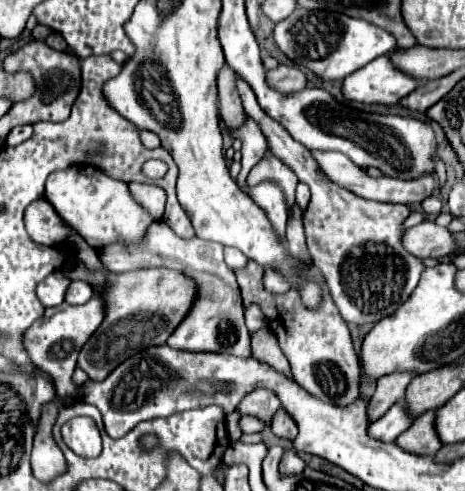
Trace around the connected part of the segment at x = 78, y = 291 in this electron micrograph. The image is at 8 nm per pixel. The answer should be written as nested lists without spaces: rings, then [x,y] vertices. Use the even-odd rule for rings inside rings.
[[[71,281],[69,289],[67,289],[67,295],[65,295],[65,301],[69,305],[83,305],[83,303],[87,303],[91,299],[91,295],[93,295],[93,289],[91,289],[89,283]]]

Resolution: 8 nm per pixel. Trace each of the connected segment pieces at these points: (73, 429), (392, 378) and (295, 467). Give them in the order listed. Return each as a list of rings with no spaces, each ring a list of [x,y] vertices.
[[[75,417],[61,427],[61,435],[65,445],[81,455],[81,457],[94,458],[102,451],[102,438],[93,419],[89,417]]]
[[[411,371],[409,373],[391,373],[391,375],[385,375],[377,381],[377,391],[369,399],[369,407],[367,407],[371,421],[385,415],[385,411],[393,403],[399,403],[405,397],[407,385],[411,383],[411,379],[415,375],[417,373],[411,373]]]
[[[285,449],[285,455],[281,457],[281,473],[291,475],[291,473],[299,473],[305,467],[305,461],[301,457],[297,457],[297,453],[293,449]]]

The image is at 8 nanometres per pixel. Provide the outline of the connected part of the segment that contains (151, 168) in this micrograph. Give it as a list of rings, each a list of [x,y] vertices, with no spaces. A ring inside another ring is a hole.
[[[149,159],[141,171],[147,179],[161,179],[167,173],[167,163],[161,159]]]

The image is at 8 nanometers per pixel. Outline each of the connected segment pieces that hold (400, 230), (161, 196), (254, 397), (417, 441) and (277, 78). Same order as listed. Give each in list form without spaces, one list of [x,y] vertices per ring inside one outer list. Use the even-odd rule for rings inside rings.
[[[243,79],[237,81],[237,89],[243,99],[245,113],[257,121],[273,153],[295,171],[299,181],[311,187],[311,201],[303,217],[307,249],[311,261],[325,277],[341,317],[347,323],[365,325],[377,323],[383,317],[395,313],[409,299],[419,283],[421,273],[425,271],[423,261],[415,255],[409,255],[409,251],[401,247],[401,235],[405,233],[403,221],[409,217],[411,209],[407,205],[369,201],[343,187],[337,187],[321,171],[321,167],[317,167],[311,151],[297,143],[279,123],[261,111],[253,89]]]
[[[133,185],[129,187],[133,199],[149,211],[149,215],[155,219],[143,239],[139,243],[113,243],[109,247],[103,247],[99,251],[99,257],[103,265],[111,273],[123,273],[123,271],[135,271],[143,267],[175,267],[187,275],[191,275],[199,283],[199,297],[193,305],[193,311],[189,317],[175,329],[175,333],[167,339],[167,345],[177,351],[209,351],[209,353],[227,353],[235,357],[251,357],[251,339],[249,331],[243,321],[243,303],[241,303],[241,291],[237,287],[235,273],[227,269],[223,261],[223,245],[203,239],[181,239],[173,235],[173,231],[162,221],[163,205],[165,205],[165,191],[155,185]]]
[[[257,389],[251,391],[249,395],[245,395],[245,399],[239,403],[239,411],[243,415],[255,415],[259,419],[263,419],[267,425],[273,417],[273,413],[281,407],[277,395],[273,395],[273,391],[267,389]]]
[[[437,409],[427,411],[425,415],[419,415],[413,421],[413,425],[397,437],[395,443],[401,449],[417,453],[417,455],[435,455],[443,445],[435,431],[435,413]]]
[[[279,65],[277,69],[267,73],[269,85],[277,91],[299,91],[307,85],[307,75],[297,69],[297,67],[289,67],[289,65]]]

